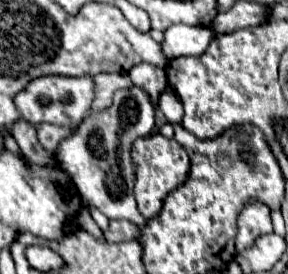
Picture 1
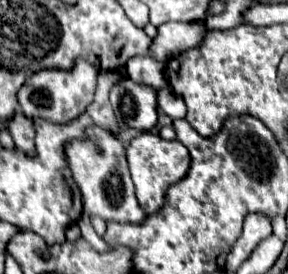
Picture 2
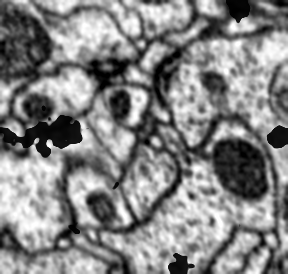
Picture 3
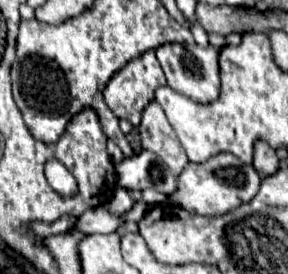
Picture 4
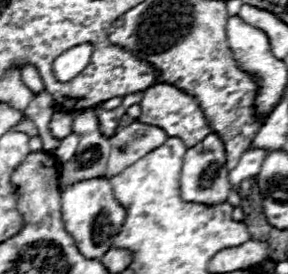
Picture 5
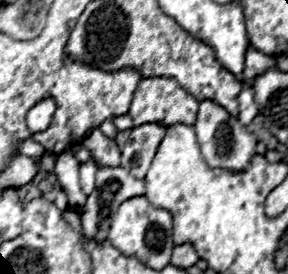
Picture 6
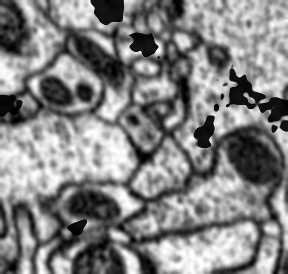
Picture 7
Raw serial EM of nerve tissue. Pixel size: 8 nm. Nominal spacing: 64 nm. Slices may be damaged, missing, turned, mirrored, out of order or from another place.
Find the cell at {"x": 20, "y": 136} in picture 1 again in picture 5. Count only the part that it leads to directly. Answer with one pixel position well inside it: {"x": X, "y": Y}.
{"x": 117, "y": 259}

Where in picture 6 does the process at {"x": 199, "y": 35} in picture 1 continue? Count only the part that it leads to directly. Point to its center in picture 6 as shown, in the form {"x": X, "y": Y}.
{"x": 66, "y": 169}

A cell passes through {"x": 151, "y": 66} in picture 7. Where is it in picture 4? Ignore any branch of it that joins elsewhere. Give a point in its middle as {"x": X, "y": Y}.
{"x": 151, "y": 196}

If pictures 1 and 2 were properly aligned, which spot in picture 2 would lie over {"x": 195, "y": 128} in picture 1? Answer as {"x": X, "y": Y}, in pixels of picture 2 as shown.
{"x": 198, "y": 128}

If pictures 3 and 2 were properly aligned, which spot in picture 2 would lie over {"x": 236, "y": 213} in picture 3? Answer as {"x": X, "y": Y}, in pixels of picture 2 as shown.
{"x": 249, "y": 204}

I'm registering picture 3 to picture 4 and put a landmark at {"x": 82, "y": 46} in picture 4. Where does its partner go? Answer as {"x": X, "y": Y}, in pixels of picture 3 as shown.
{"x": 209, "y": 213}

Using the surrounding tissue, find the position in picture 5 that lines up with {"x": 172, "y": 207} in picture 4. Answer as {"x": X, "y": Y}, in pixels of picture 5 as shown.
{"x": 62, "y": 173}

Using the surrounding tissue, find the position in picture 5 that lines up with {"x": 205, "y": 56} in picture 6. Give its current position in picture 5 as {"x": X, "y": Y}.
{"x": 237, "y": 95}

